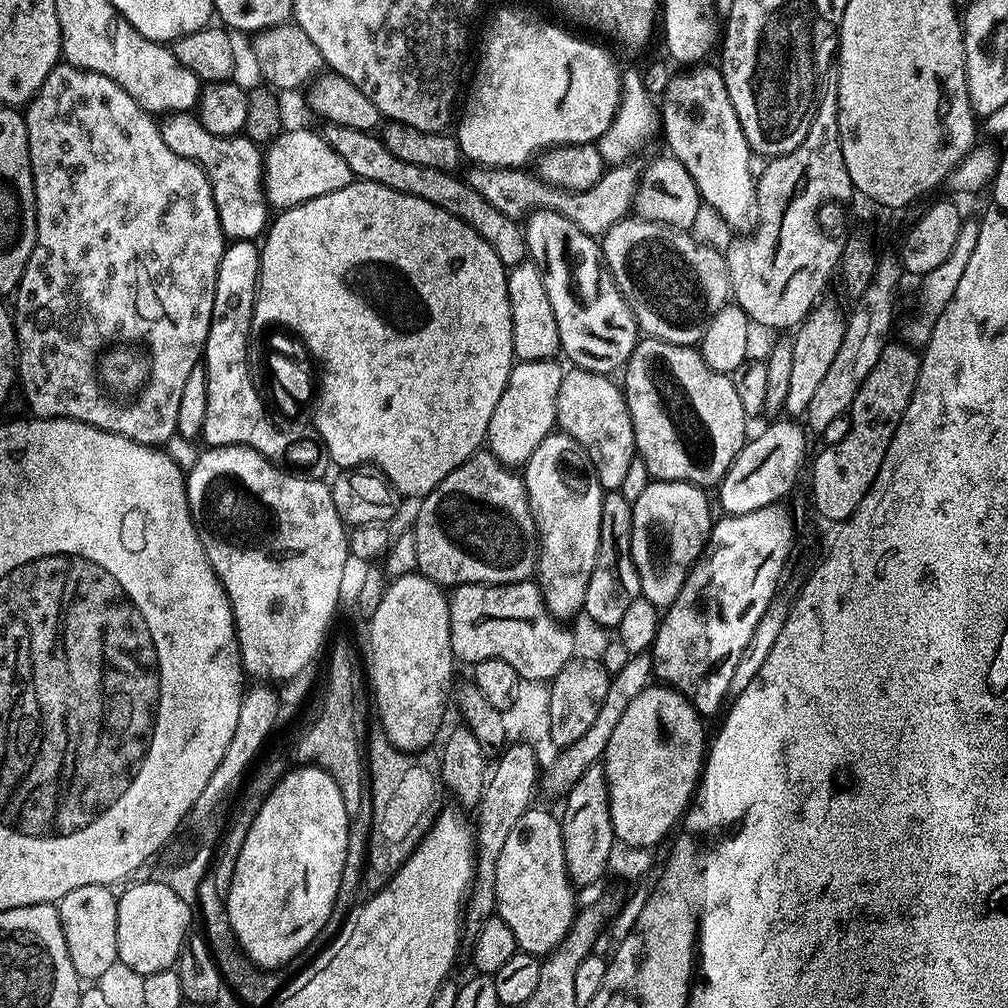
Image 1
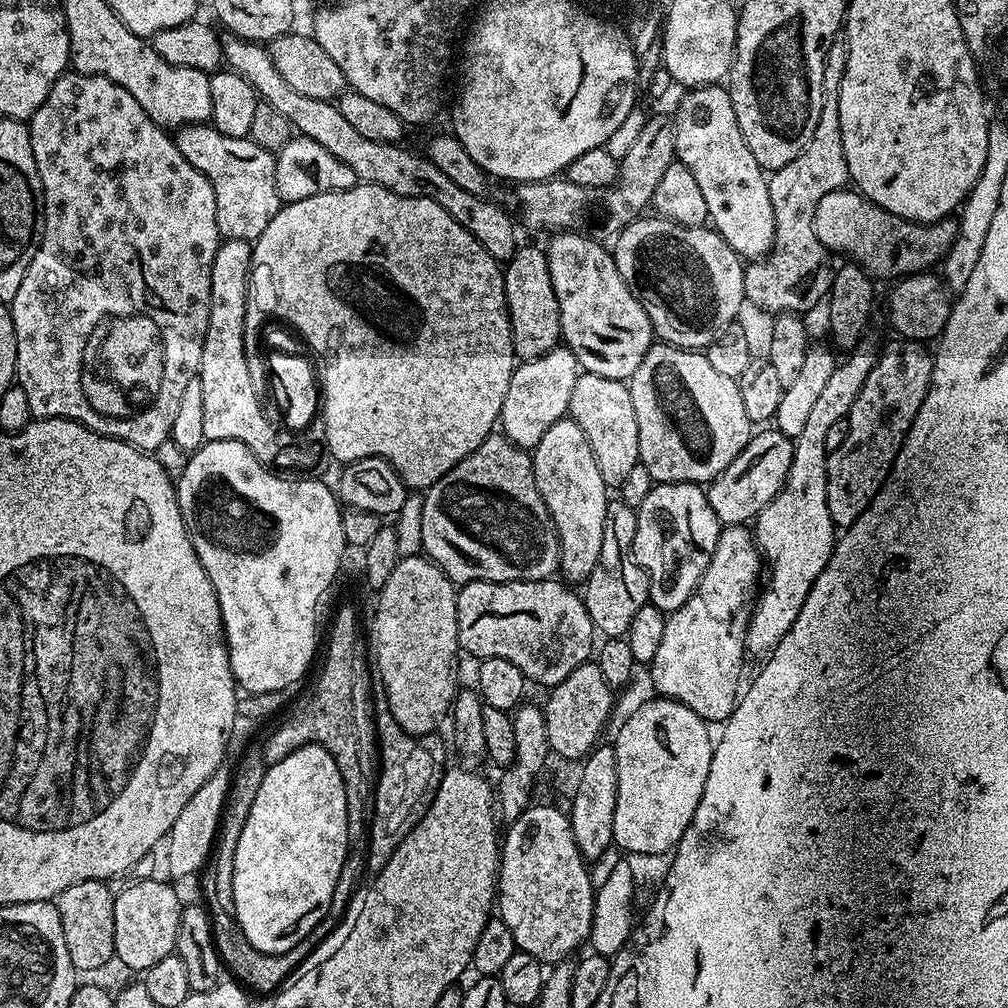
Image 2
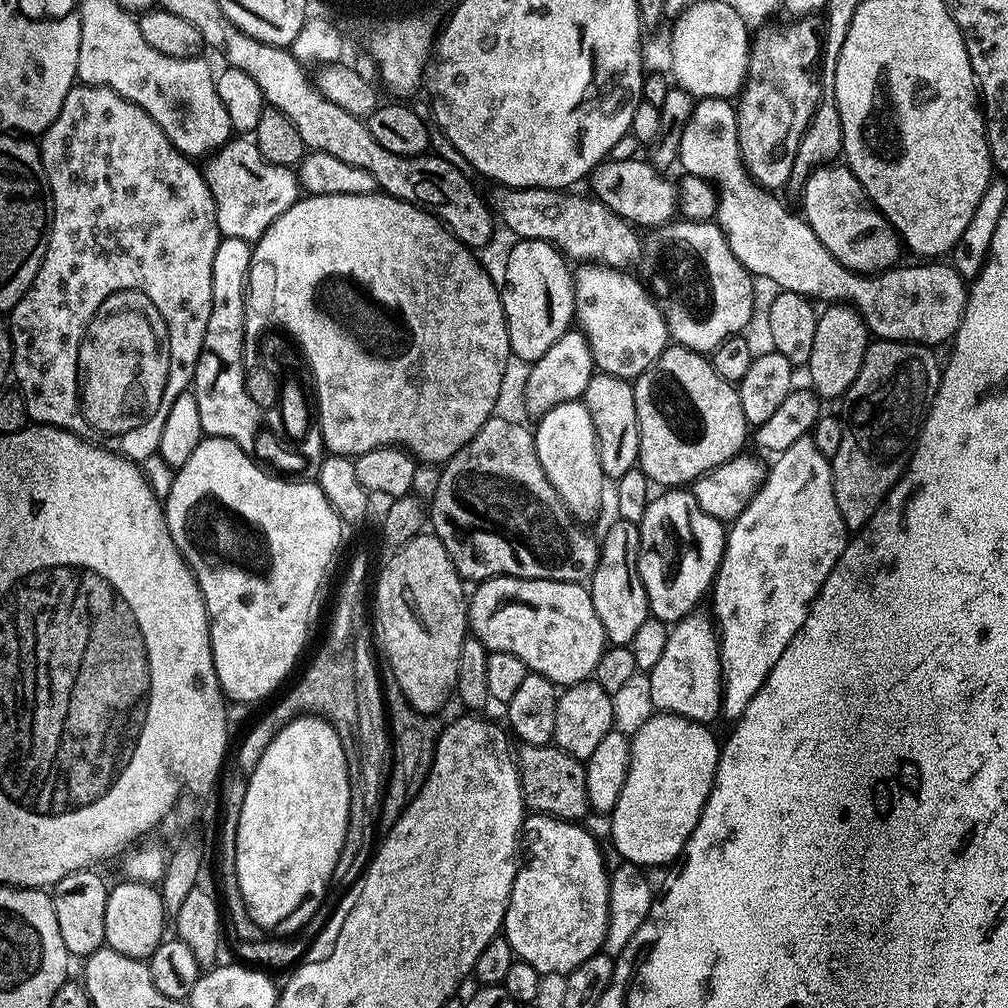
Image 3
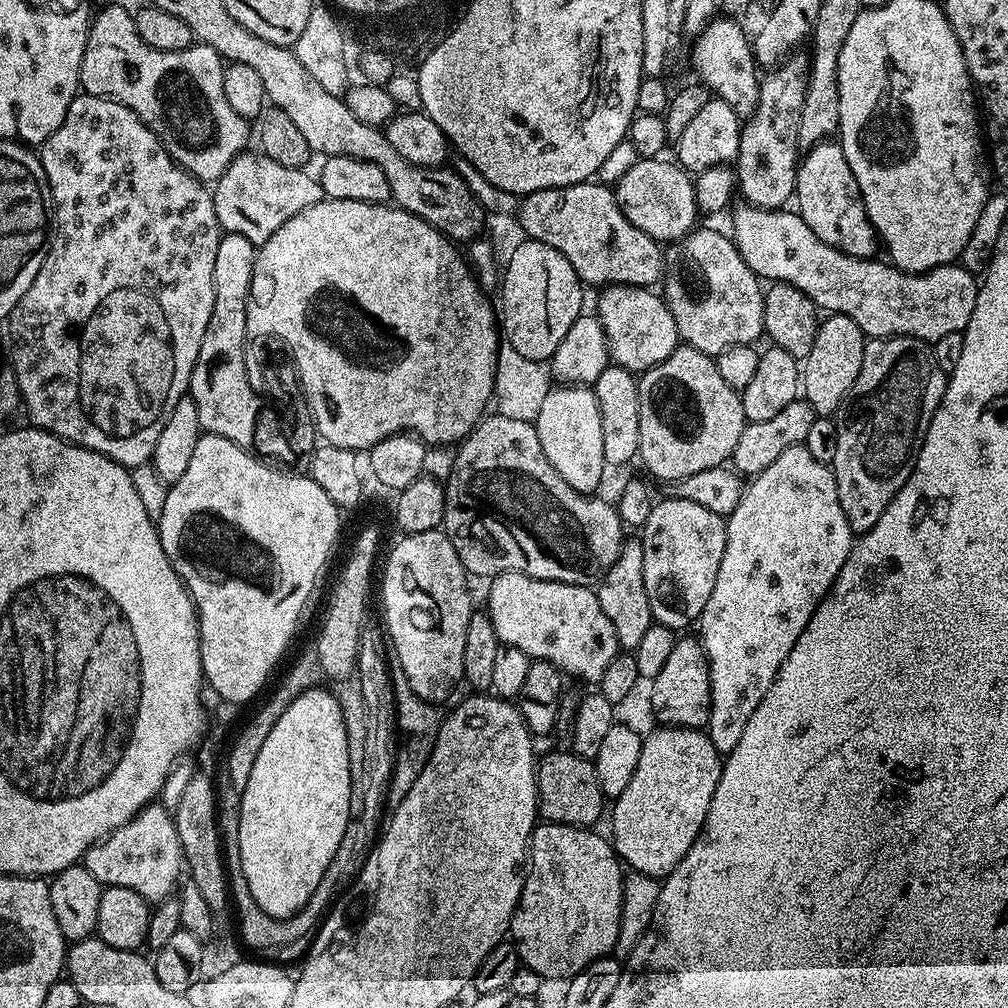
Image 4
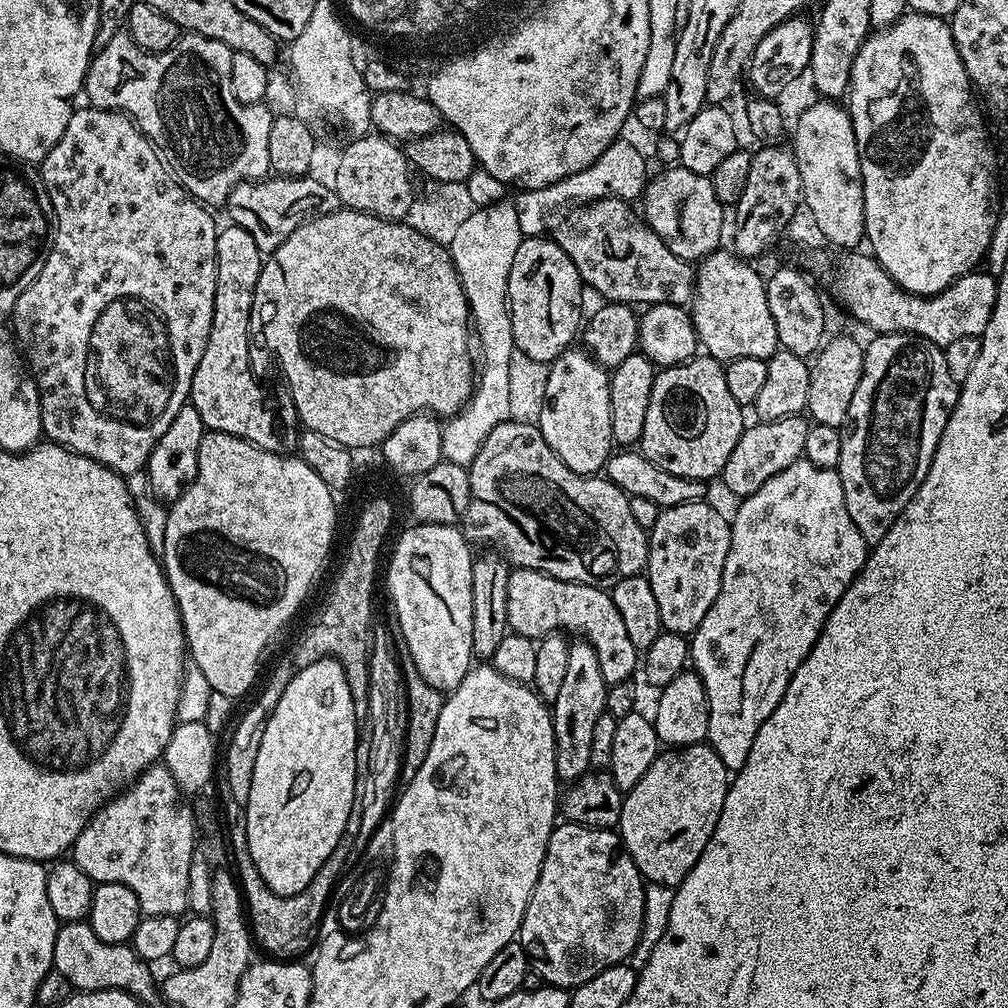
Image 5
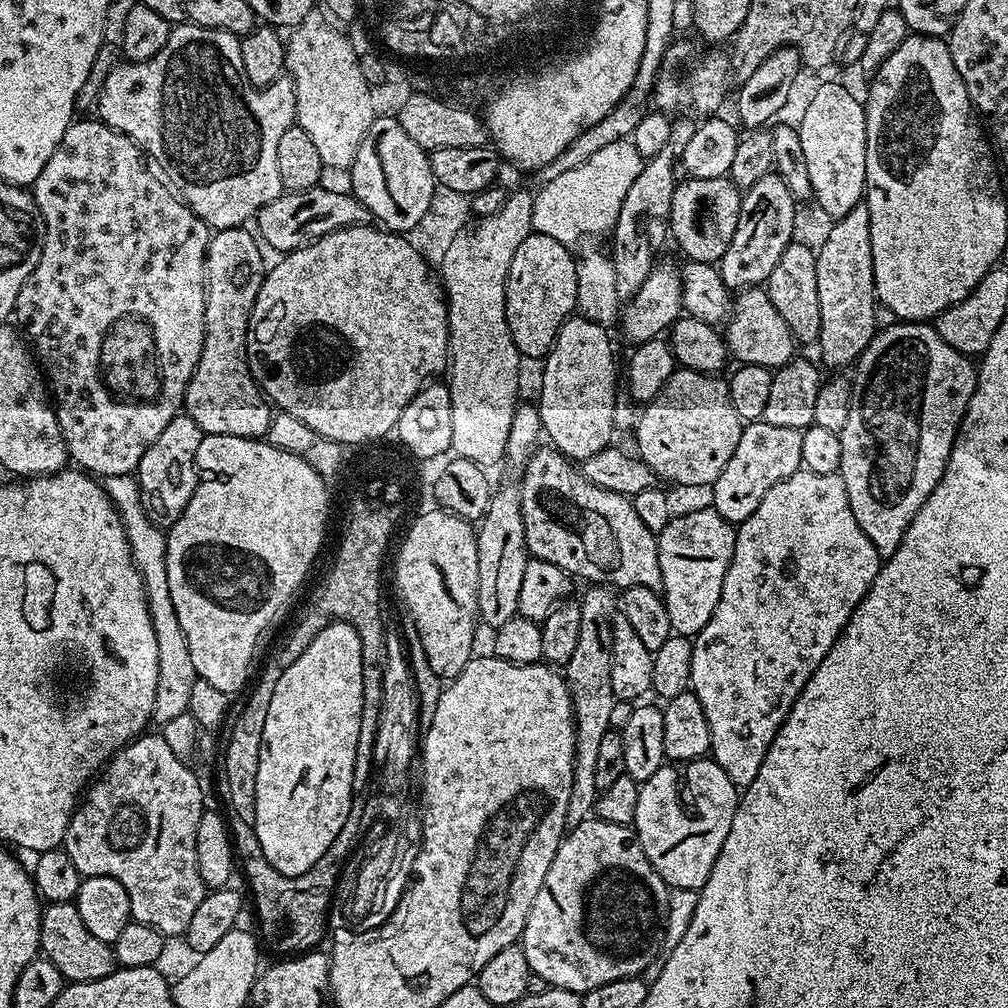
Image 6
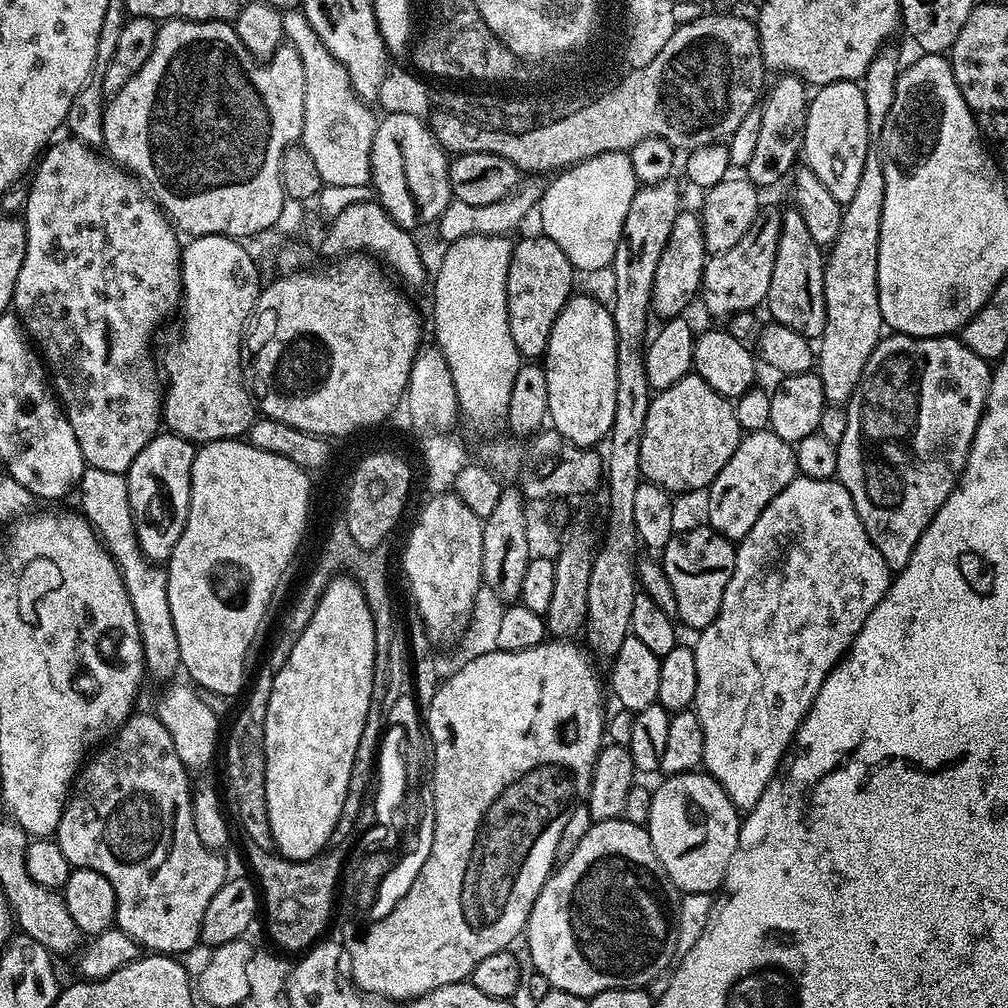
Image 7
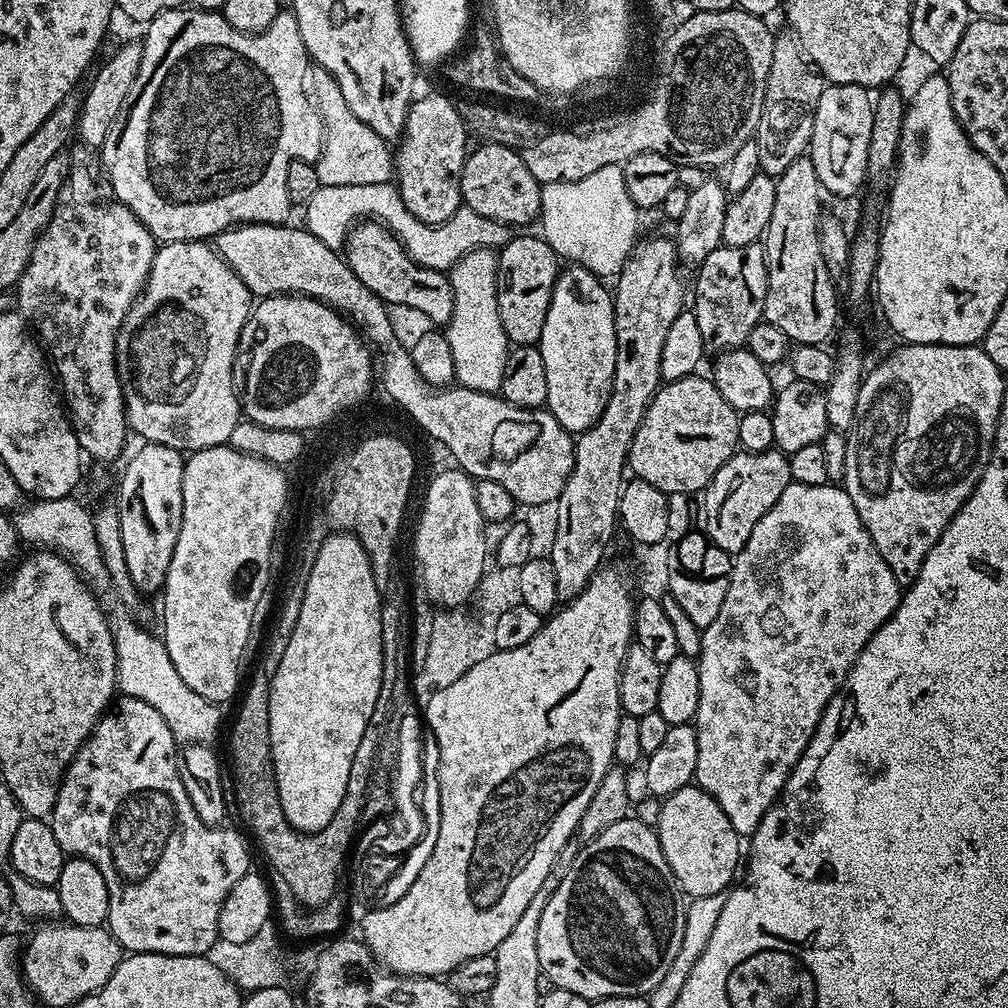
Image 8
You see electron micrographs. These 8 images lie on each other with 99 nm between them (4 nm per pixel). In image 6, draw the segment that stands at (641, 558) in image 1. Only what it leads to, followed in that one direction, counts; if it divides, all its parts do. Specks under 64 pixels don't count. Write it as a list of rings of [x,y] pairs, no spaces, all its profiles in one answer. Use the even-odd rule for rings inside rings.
[[[705,506],[696,508],[693,512],[673,515],[672,521],[658,533],[658,566],[662,566],[662,595],[666,614],[670,614],[670,626],[678,636],[695,638],[710,622],[714,614],[714,606],[718,606],[718,598],[722,594],[722,582],[726,578],[726,570],[734,554],[736,528],[729,524],[726,518],[717,514],[715,508]]]

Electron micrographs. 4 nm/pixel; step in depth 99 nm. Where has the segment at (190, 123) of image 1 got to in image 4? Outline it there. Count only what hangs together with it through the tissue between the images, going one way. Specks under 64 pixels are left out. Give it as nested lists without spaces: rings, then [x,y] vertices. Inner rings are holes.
[[[246,150],[232,160],[227,171],[214,184],[216,213],[225,233],[242,234],[251,244],[268,241],[294,214],[325,199],[319,179],[304,168],[278,166],[274,158],[256,150]]]

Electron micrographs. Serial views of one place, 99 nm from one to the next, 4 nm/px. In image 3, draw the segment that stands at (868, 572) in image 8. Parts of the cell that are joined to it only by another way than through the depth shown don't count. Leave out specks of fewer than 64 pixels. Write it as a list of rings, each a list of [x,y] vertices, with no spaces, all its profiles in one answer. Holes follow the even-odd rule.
[[[811,435],[798,438],[794,446],[790,446],[785,452],[779,453],[775,457],[776,465],[771,465],[768,479],[765,481],[760,491],[752,497],[751,502],[746,506],[746,510],[741,516],[737,516],[734,523],[727,529],[726,543],[724,546],[724,559],[720,561],[720,570],[716,574],[714,581],[714,596],[716,592],[716,616],[718,621],[718,639],[720,642],[720,666],[722,669],[722,692],[726,697],[726,704],[736,710],[743,710],[752,701],[752,696],[760,692],[760,687],[767,684],[770,670],[776,668],[778,658],[786,650],[786,646],[792,644],[792,639],[799,633],[802,622],[808,620],[808,609],[812,607],[816,596],[824,587],[824,583],[831,577],[834,566],[840,563],[840,556],[848,546],[850,539],[849,529],[844,527],[844,519],[838,510],[838,502],[834,498],[834,486],[832,485],[832,466],[829,457],[814,446]]]

